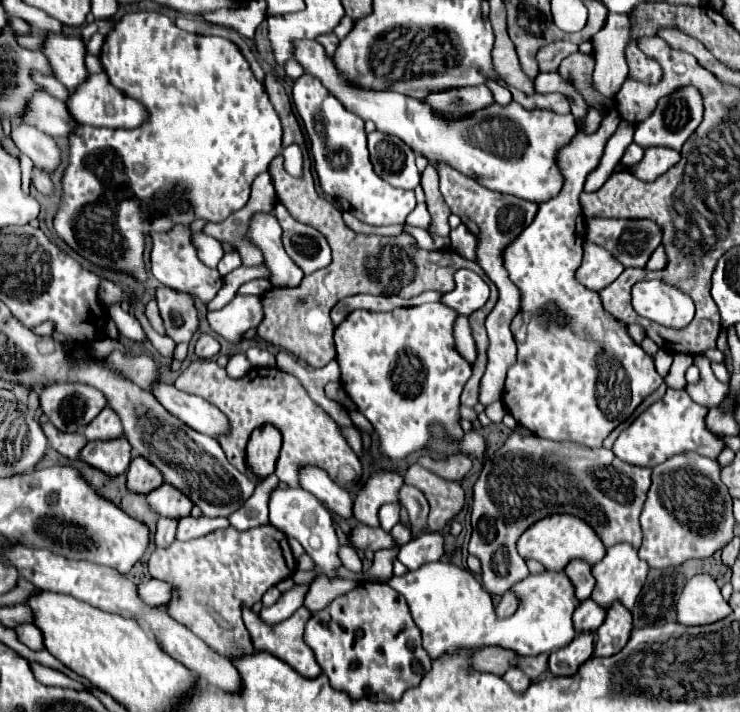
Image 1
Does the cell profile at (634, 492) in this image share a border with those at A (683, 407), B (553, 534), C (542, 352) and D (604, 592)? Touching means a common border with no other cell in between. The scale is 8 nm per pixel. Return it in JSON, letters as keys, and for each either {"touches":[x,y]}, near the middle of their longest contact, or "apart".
{"A":{"touches":[629,463]},"B":{"touches":[559,513]},"C":{"touches":[539,435]},"D":{"touches":[621,543]}}

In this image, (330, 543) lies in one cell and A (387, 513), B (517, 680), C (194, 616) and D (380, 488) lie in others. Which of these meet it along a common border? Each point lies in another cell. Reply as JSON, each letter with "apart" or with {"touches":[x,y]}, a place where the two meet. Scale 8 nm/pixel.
{"A":"apart","B":"apart","C":{"touches":[279,528]},"D":"apart"}

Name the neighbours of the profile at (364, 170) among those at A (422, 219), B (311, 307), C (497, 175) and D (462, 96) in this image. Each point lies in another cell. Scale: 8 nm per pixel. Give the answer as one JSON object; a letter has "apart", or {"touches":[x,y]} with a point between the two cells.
{"A":{"touches":[410,212]},"B":{"touches":[307,145]},"C":{"touches":[334,95]},"D":"apart"}

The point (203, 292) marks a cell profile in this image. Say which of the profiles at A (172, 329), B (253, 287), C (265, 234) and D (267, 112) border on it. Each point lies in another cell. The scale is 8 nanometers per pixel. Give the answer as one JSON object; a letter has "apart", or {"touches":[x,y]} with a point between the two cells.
{"A":{"touches":[177,290]},"B":"apart","C":"apart","D":{"touches":[168,231]}}

